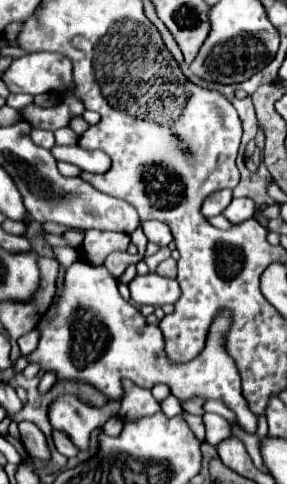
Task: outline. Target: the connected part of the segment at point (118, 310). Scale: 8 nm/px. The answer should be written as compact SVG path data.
M77 259L65 269L61 293L37 325L41 339L37 349L27 355L27 361L39 365L45 373L49 369L55 371L57 381L83 381L111 401L123 399L125 395L121 379L131 379L143 389L153 389L157 383L165 383L181 403L195 397L217 399L235 413L237 423L247 433L255 433L257 417L249 411L237 367L223 349L223 333L227 327L229 313L223 311L211 325L207 349L203 349L203 353L191 363L171 365L163 357L161 329L149 325L147 319L119 295L117 279L107 271L107 267Z

